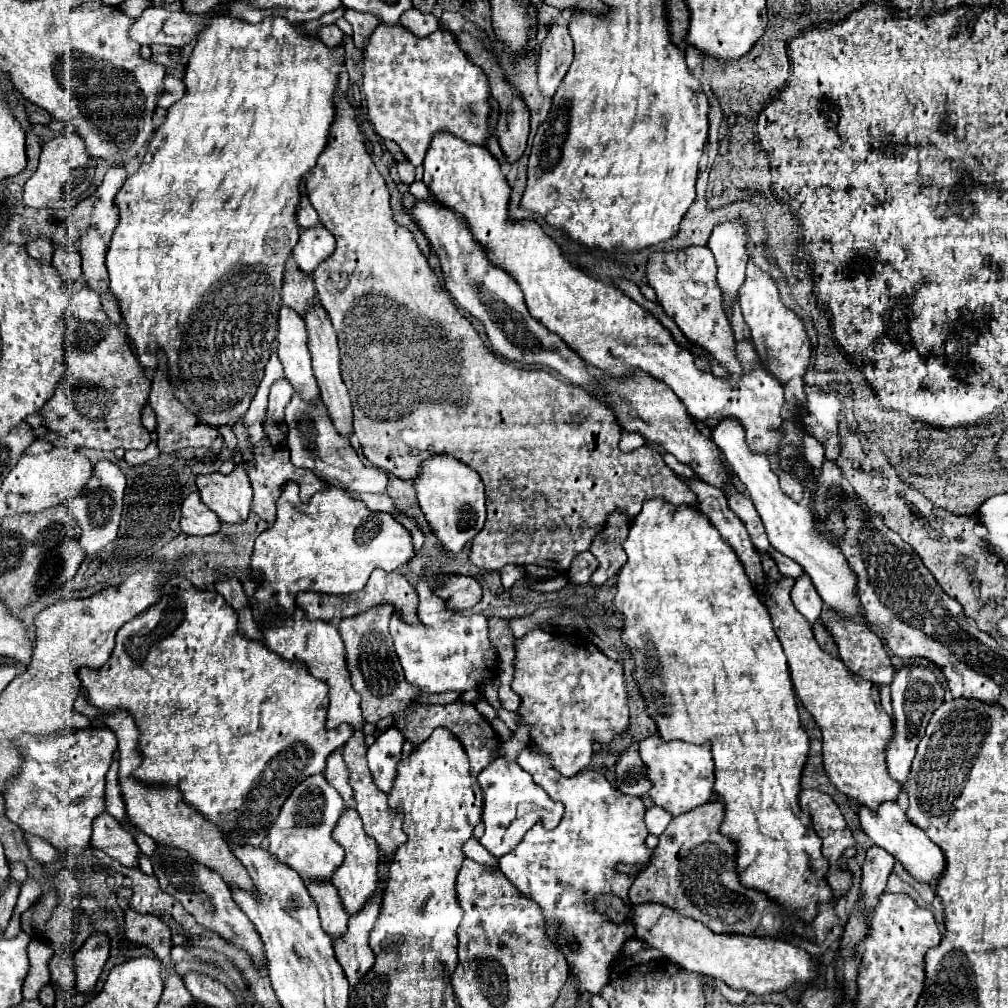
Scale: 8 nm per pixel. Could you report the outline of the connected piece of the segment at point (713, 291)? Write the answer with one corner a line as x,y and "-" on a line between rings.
690,246
676,252
654,252
646,262
646,278
654,288
664,312
678,324
684,336
702,346
712,358
724,366
730,378
744,376
744,366
736,354
736,338
730,328
726,310
722,310
722,294
718,294
718,282
714,282
714,256
706,246

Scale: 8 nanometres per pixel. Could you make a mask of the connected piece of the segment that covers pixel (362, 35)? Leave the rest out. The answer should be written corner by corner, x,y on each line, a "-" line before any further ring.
346,10
344,18
352,24
354,28
354,46
358,50
364,50
364,44
368,42
368,36
378,28
378,18
374,18
374,14
364,14
364,12
354,12
354,10

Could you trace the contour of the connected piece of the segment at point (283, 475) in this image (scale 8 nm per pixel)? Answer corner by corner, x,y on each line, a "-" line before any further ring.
258,442
254,446
254,454
256,454
256,464
250,466
246,462
246,472
250,474
250,482
252,482
252,488
254,488
254,500
252,500
252,510
264,518
268,524
274,522
276,518
276,500
280,498
282,494
282,486
292,480
300,486
300,498
306,502
314,492
322,490
326,486
326,482
322,482
316,474
312,474
310,470
304,470
304,468
296,468
292,462
290,462
290,452
286,446
272,446
270,442

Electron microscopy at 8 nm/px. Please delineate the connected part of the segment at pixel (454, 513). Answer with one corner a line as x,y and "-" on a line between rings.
434,454
422,462
418,478
414,478
414,490
418,504
430,524
432,532
452,552
460,552
484,526
486,508
484,508
484,486
476,470
470,470
464,462
456,462
450,454

